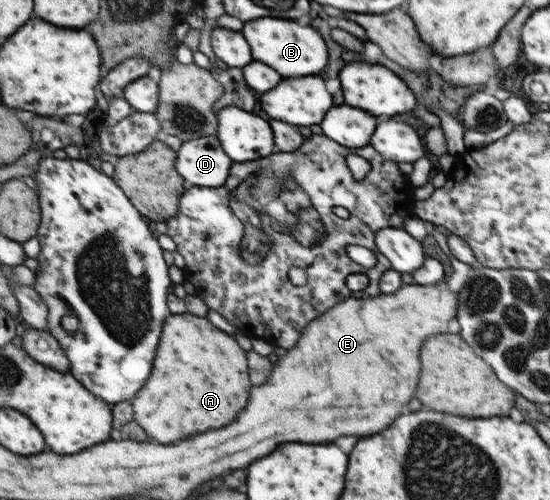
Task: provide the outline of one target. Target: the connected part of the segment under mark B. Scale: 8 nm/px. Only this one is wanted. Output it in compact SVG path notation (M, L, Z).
M262 17L258 20L243 22L241 35L246 39L256 61L262 61L276 69L282 77L302 77L316 75L326 65L326 41L314 27L298 25L296 21L282 21L274 17Z

